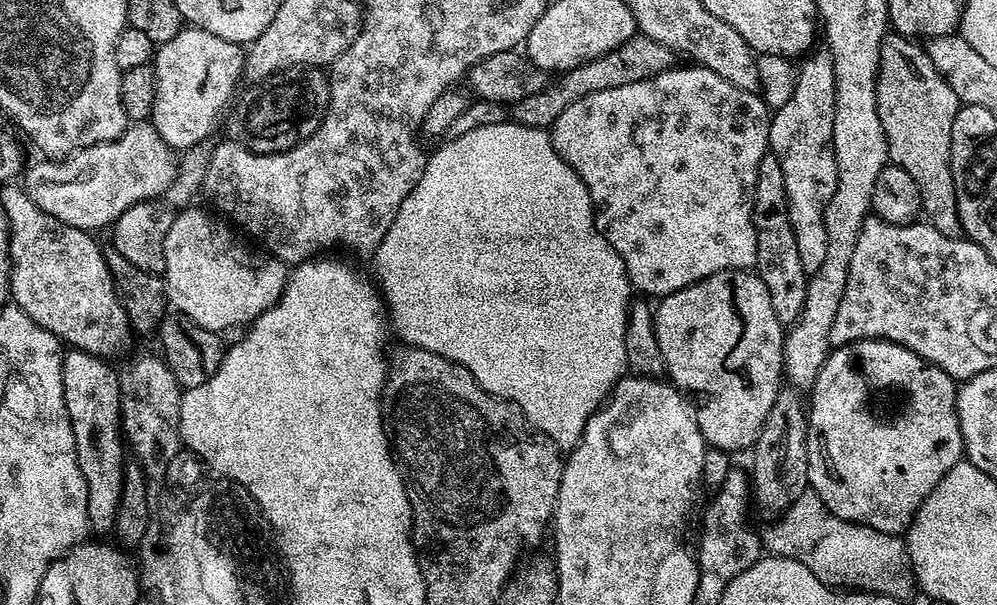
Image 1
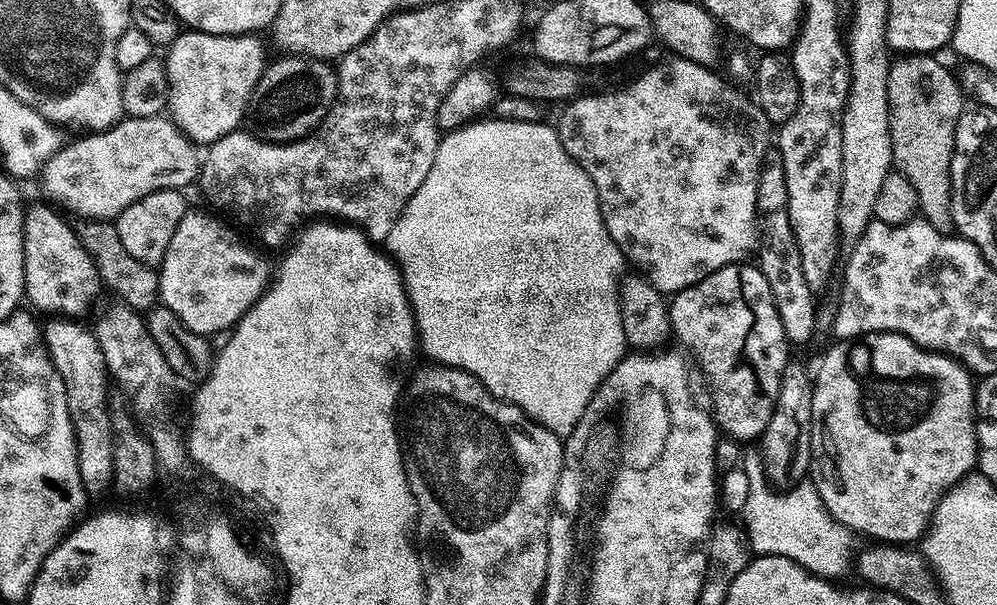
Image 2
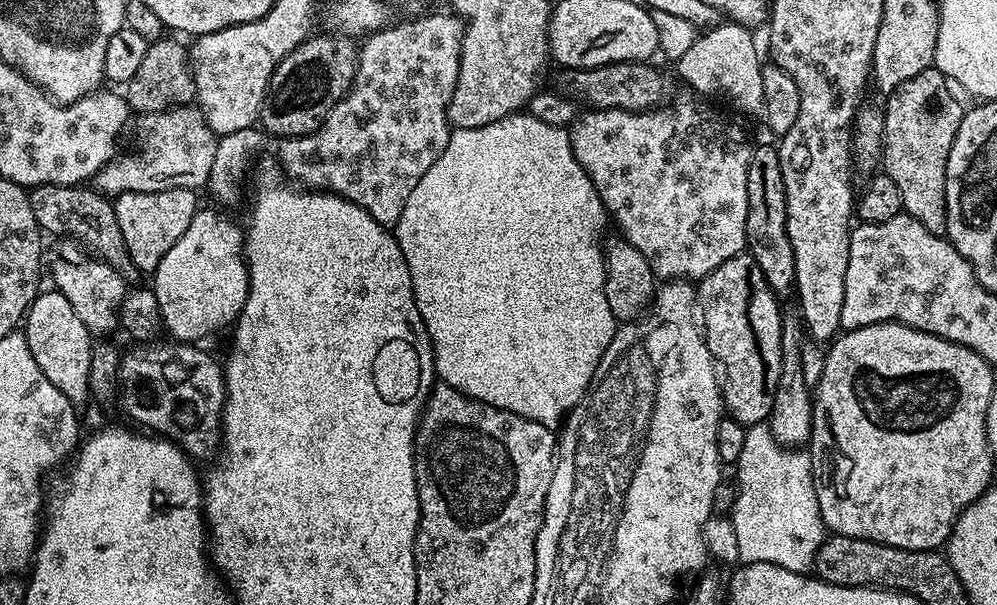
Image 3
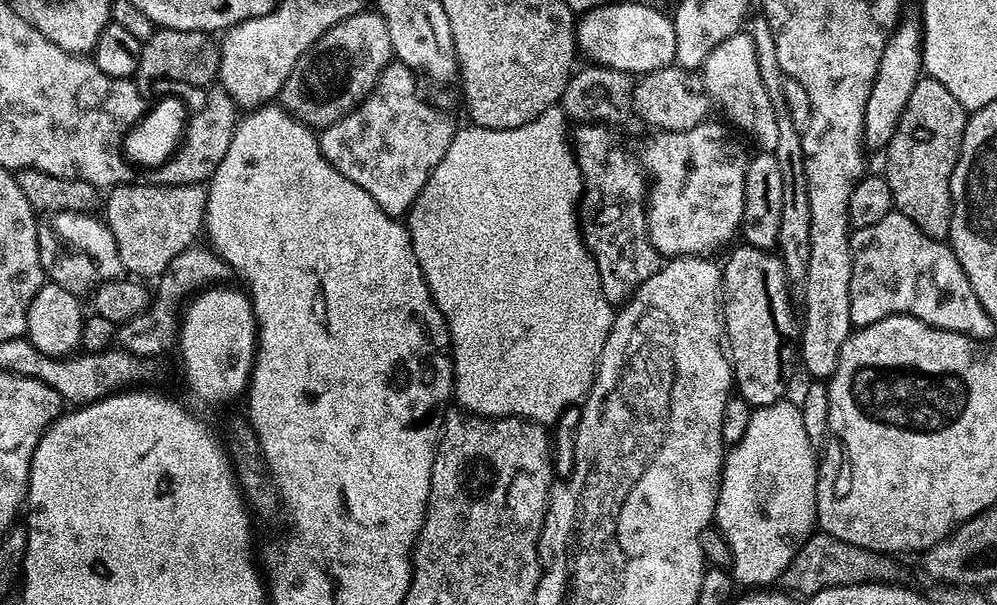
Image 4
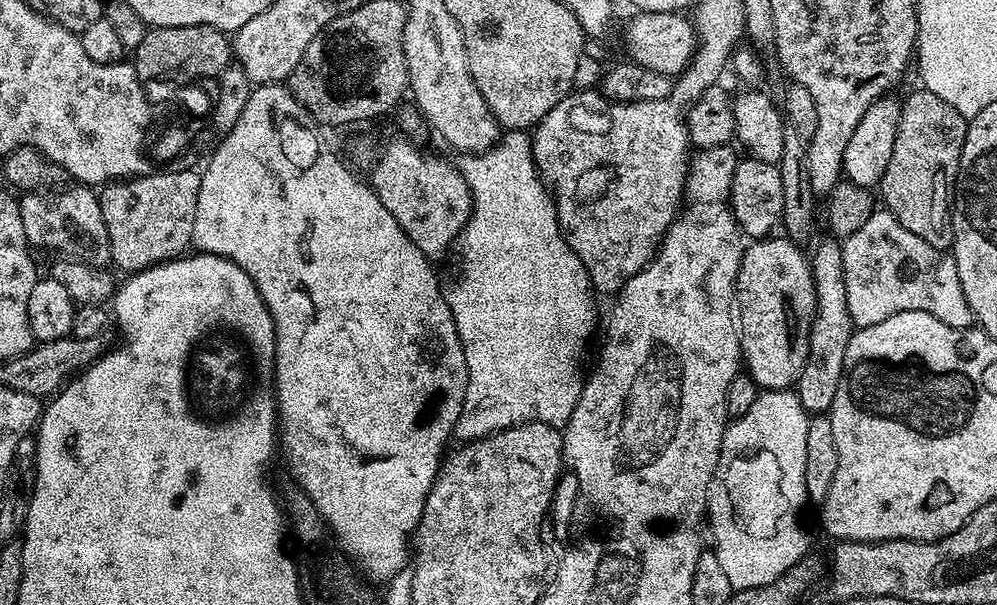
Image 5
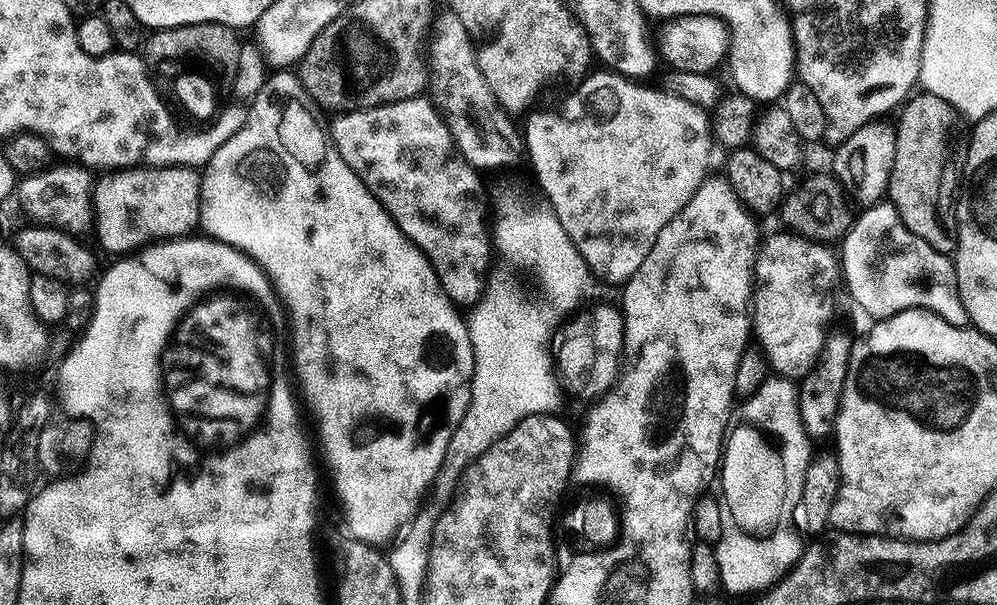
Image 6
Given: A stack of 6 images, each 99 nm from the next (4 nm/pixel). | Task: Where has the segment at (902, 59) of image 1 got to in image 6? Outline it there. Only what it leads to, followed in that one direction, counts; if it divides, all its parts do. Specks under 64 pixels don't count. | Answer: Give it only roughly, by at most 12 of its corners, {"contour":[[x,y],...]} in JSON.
{"contour":[[899,109],[887,199],[922,242],[956,250],[958,113]]}

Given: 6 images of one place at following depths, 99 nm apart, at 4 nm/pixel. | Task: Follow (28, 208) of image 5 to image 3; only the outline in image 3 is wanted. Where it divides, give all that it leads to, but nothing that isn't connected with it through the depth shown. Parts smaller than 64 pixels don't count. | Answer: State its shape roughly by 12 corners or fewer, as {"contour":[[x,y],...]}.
{"contour":[[71,238],[46,248],[55,291],[93,334],[117,331],[126,281]]}

